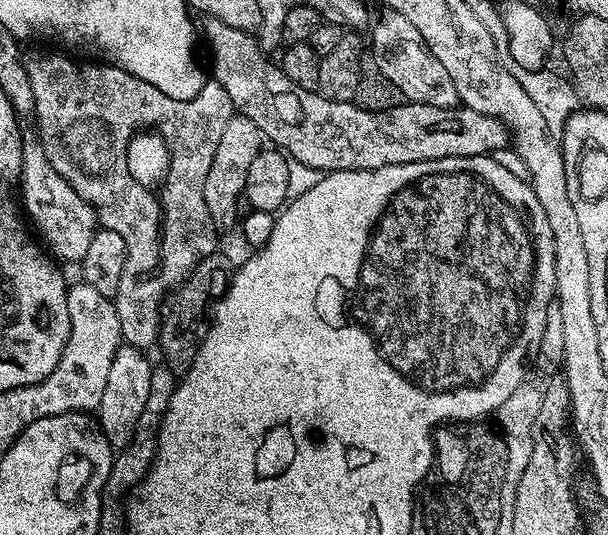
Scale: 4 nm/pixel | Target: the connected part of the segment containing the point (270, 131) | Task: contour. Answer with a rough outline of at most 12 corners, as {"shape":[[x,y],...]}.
{"shape":[[206,19],[212,79],[270,145],[328,174],[511,144],[501,120],[368,112],[295,86],[256,35]]}

